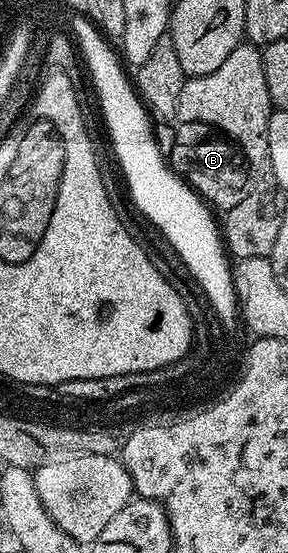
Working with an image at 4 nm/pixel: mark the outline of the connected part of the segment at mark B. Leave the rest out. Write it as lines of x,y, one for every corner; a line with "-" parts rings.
176,118
173,123
174,143
168,150
168,165
183,182
186,182
198,193
199,198
205,200
211,207
225,212
232,209
244,196
248,196
259,185
258,174
262,174
264,167
259,162
250,159
246,154
246,146
226,130
226,126
218,126
218,122
210,122
210,118

